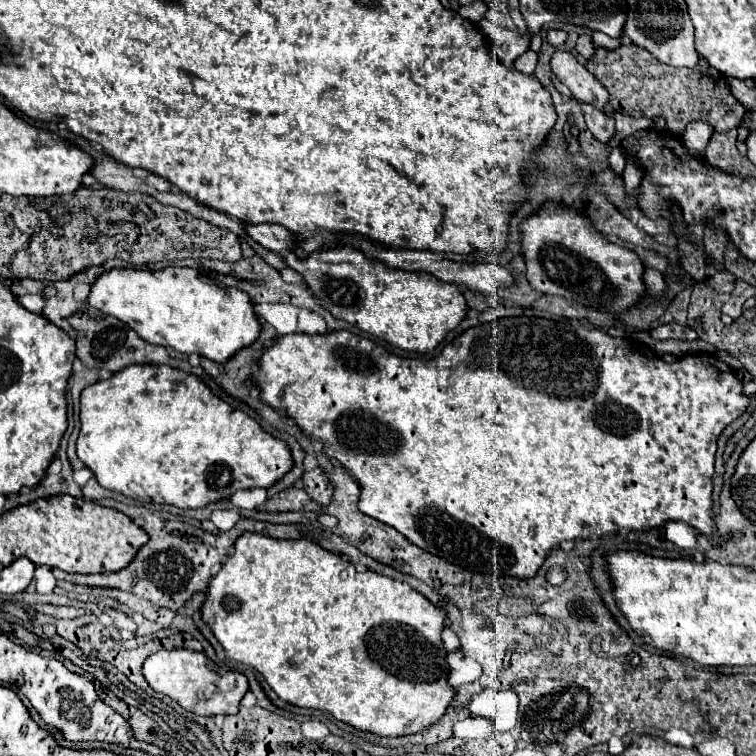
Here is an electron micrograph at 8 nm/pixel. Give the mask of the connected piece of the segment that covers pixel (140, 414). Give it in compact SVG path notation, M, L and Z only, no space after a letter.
M150 364L126 366L124 370L112 374L112 378L98 380L98 382L86 386L82 390L80 404L82 404L82 408L80 408L80 424L82 424L82 428L80 428L80 436L78 436L78 442L76 442L78 458L84 462L86 468L92 470L92 474L96 476L96 480L100 482L102 488L122 492L122 494L126 494L130 498L140 498L140 500L148 500L148 502L156 502L156 504L172 504L172 506L178 506L178 508L202 508L202 506L206 506L210 502L224 500L224 498L228 498L230 494L234 494L236 490L242 490L242 488L254 488L254 486L268 488L292 468L290 450L282 440L272 438L250 416L246 416L240 410L230 408L230 404L226 404L224 400L214 396L210 392L210 388L198 376L176 370L176 368L170 368L170 366L162 366L162 364L160 366L150 366Z

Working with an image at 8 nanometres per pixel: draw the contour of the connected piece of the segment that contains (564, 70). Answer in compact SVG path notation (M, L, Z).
M556 50L552 54L550 66L552 66L552 72L560 78L560 82L566 84L580 102L594 104L606 114L614 112L612 106L608 106L608 92L582 64L578 64L578 60L570 52Z

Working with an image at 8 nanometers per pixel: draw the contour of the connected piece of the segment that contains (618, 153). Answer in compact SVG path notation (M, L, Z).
M616 147L612 150L610 153L609 162L611 170L615 171L618 175L623 174L626 161L620 147Z

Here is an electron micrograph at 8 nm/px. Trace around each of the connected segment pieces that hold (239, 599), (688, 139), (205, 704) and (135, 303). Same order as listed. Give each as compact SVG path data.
M244 532L236 544L234 554L228 556L228 560L222 564L220 572L210 580L210 588L206 592L206 600L202 606L202 620L210 626L216 640L222 644L226 658L234 662L248 664L256 668L270 684L270 688L288 704L302 706L302 708L316 708L330 712L336 720L342 720L358 730L366 730L378 736L404 736L404 734L416 734L430 724L434 724L446 710L446 706L454 698L454 690L448 686L448 666L446 666L446 650L440 640L440 632L444 628L446 612L436 608L428 598L424 598L420 592L410 588L404 582L396 582L392 578L386 578L376 572L358 572L352 562L342 560L338 554L324 550L322 546L298 538L298 540L274 540L262 534Z
M692 122L688 126L688 130L682 134L682 142L686 144L686 148L696 154L696 156L704 156L704 146L708 144L712 136L712 128L708 124L702 122Z
M186 648L160 650L144 662L144 678L156 690L178 702L184 710L200 716L236 714L238 704L248 692L248 678L240 672L226 670L226 678L214 672L208 664L210 660L202 652L192 652Z
M112 268L90 284L86 302L102 314L116 316L126 322L142 340L150 344L170 346L184 354L196 352L216 362L224 362L236 350L250 346L260 332L252 302L244 292L238 288L202 282L194 268Z

